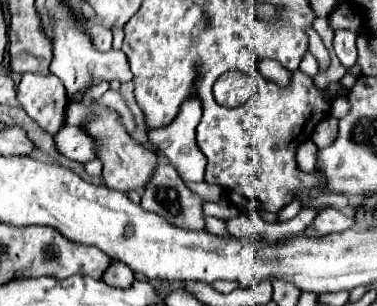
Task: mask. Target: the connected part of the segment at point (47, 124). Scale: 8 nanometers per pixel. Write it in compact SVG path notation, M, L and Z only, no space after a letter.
M22 75L18 85L18 101L28 117L32 117L50 135L64 125L68 97L64 85L55 75Z

